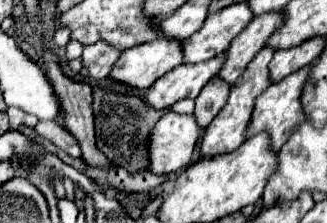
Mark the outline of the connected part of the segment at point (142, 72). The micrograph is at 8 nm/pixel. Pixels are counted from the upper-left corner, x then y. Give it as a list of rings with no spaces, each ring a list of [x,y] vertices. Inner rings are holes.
[[[157,38],[121,52],[109,78],[131,88],[149,88],[157,78],[181,64],[181,42]]]

